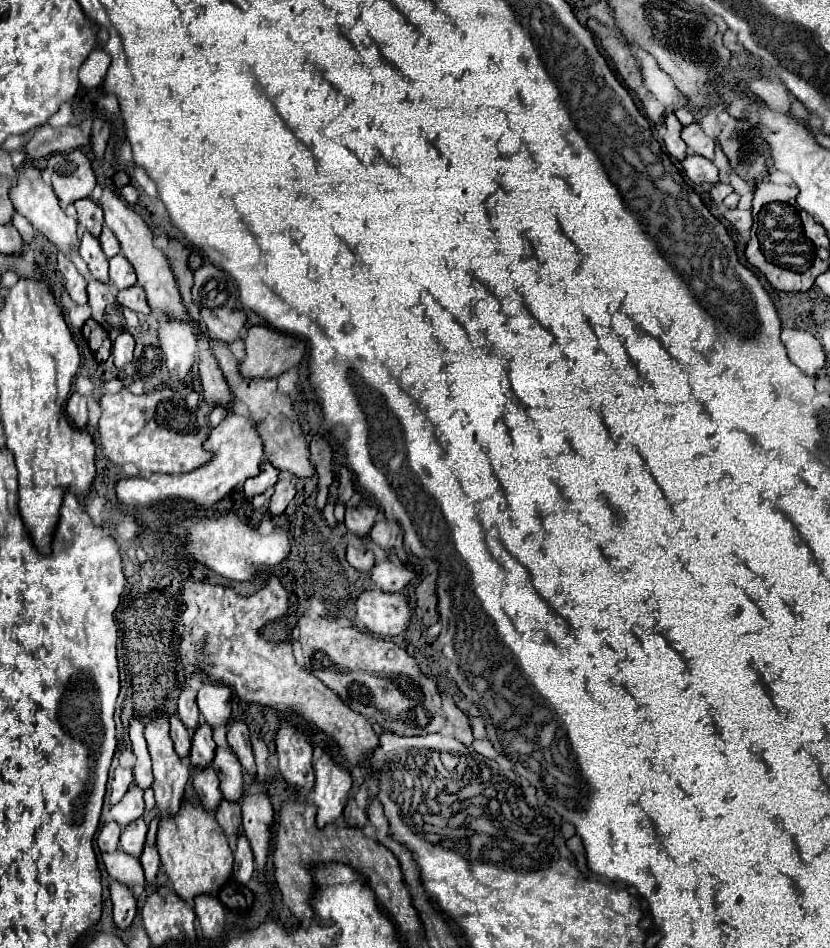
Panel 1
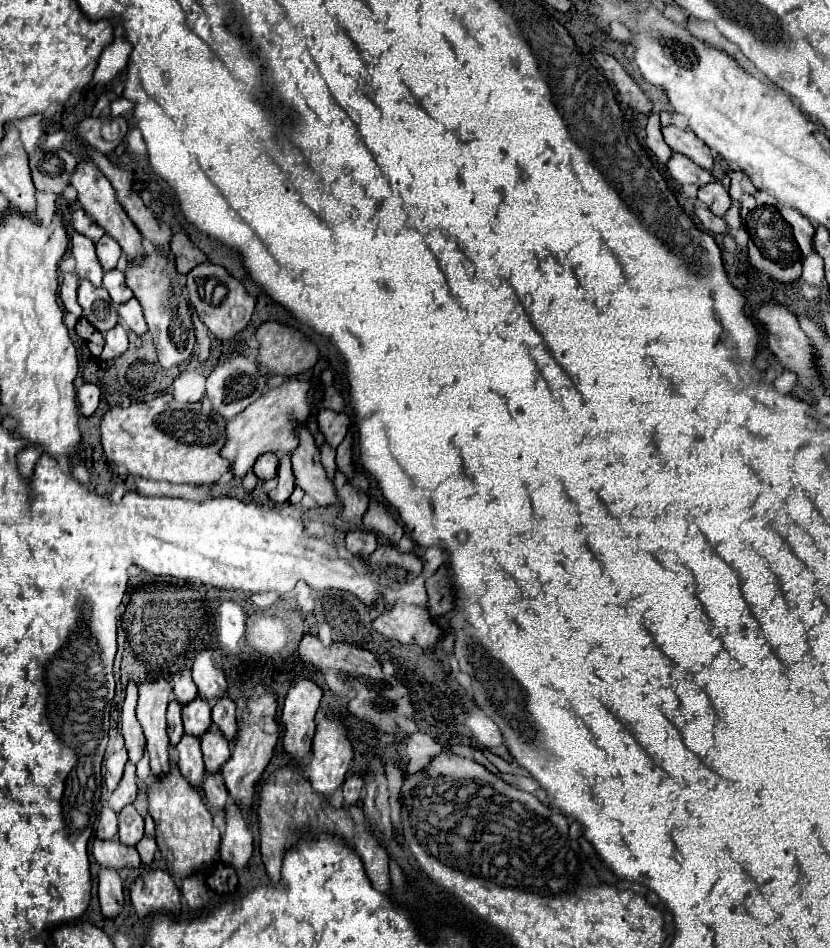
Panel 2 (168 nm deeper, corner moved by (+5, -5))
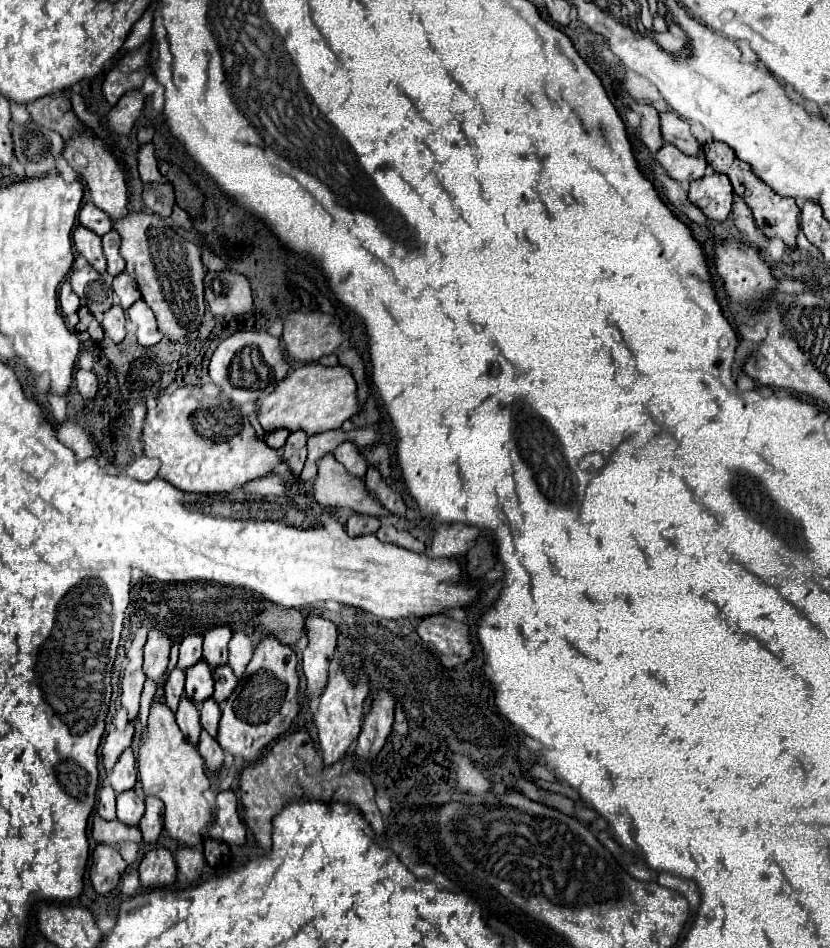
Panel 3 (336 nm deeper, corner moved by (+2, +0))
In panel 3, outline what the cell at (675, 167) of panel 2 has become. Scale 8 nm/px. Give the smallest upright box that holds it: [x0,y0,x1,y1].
[656,142,708,182]

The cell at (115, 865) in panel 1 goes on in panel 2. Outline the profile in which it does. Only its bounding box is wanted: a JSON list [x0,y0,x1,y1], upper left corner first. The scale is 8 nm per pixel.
[93,839,141,867]

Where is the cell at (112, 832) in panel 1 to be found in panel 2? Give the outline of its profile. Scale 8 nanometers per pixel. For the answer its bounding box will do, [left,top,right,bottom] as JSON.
[95,807,117,839]

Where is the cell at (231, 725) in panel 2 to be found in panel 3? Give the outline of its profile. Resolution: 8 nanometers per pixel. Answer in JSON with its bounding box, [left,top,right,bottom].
[212,666,238,704]

